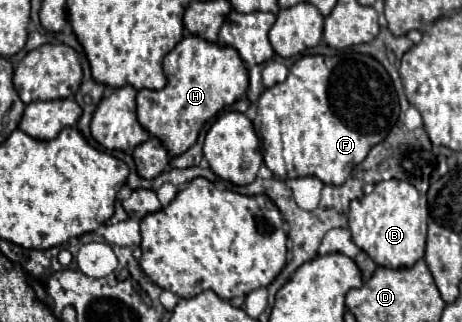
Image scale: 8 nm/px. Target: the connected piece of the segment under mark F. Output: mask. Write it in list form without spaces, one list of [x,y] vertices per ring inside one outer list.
[[[355,50],[339,56],[301,56],[291,66],[285,82],[267,88],[259,96],[257,104],[259,110],[253,126],[261,138],[265,166],[273,176],[281,180],[317,176],[325,184],[333,186],[339,186],[349,178],[353,166],[357,166],[375,144],[385,140],[399,118],[399,102],[387,70],[373,56],[359,54]]]

